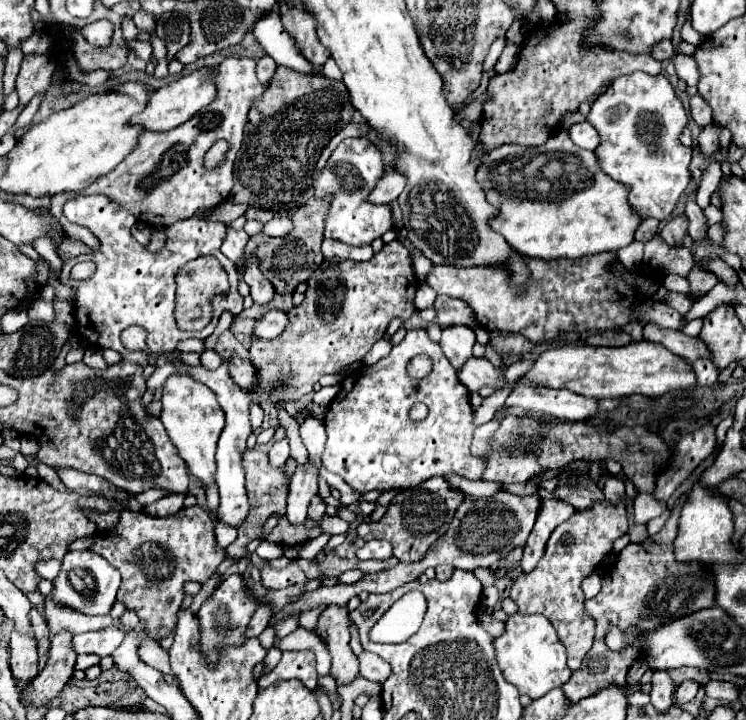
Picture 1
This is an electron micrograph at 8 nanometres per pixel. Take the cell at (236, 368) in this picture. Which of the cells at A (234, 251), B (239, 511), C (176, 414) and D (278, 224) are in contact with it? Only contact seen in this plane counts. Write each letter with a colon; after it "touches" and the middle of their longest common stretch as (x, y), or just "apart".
A: apart
B: touches (232, 379)
C: apart
D: apart

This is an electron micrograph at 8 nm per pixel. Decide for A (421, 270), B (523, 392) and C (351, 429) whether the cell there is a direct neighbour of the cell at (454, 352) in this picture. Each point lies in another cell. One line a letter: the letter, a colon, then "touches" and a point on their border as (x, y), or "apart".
A: apart
B: apart
C: touches (447, 357)

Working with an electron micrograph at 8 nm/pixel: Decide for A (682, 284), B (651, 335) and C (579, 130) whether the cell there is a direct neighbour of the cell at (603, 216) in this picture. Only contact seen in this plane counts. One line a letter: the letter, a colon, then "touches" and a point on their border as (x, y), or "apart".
A: apart
B: apart
C: touches (578, 145)

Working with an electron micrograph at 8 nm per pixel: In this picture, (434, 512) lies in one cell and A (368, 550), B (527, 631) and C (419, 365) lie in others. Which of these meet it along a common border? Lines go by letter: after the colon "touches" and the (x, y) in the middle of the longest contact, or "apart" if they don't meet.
A: touches (386, 540)
B: apart
C: apart

